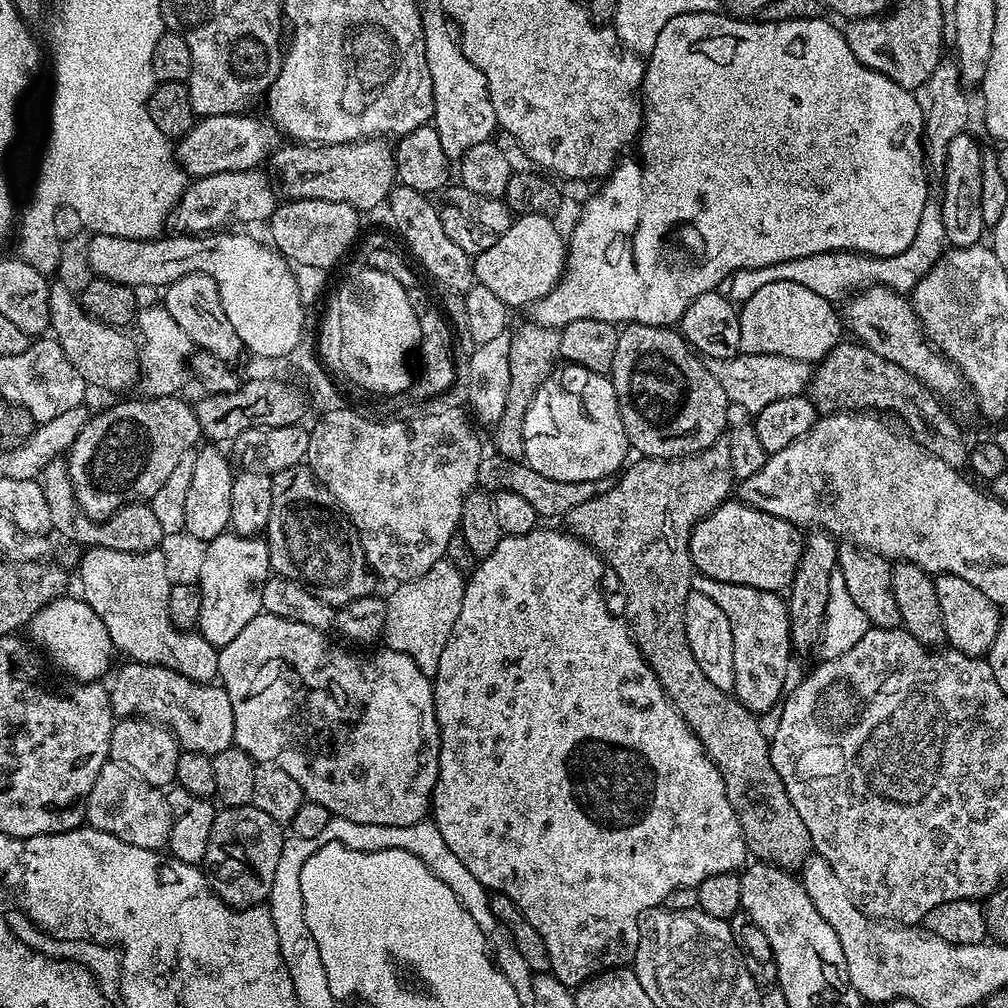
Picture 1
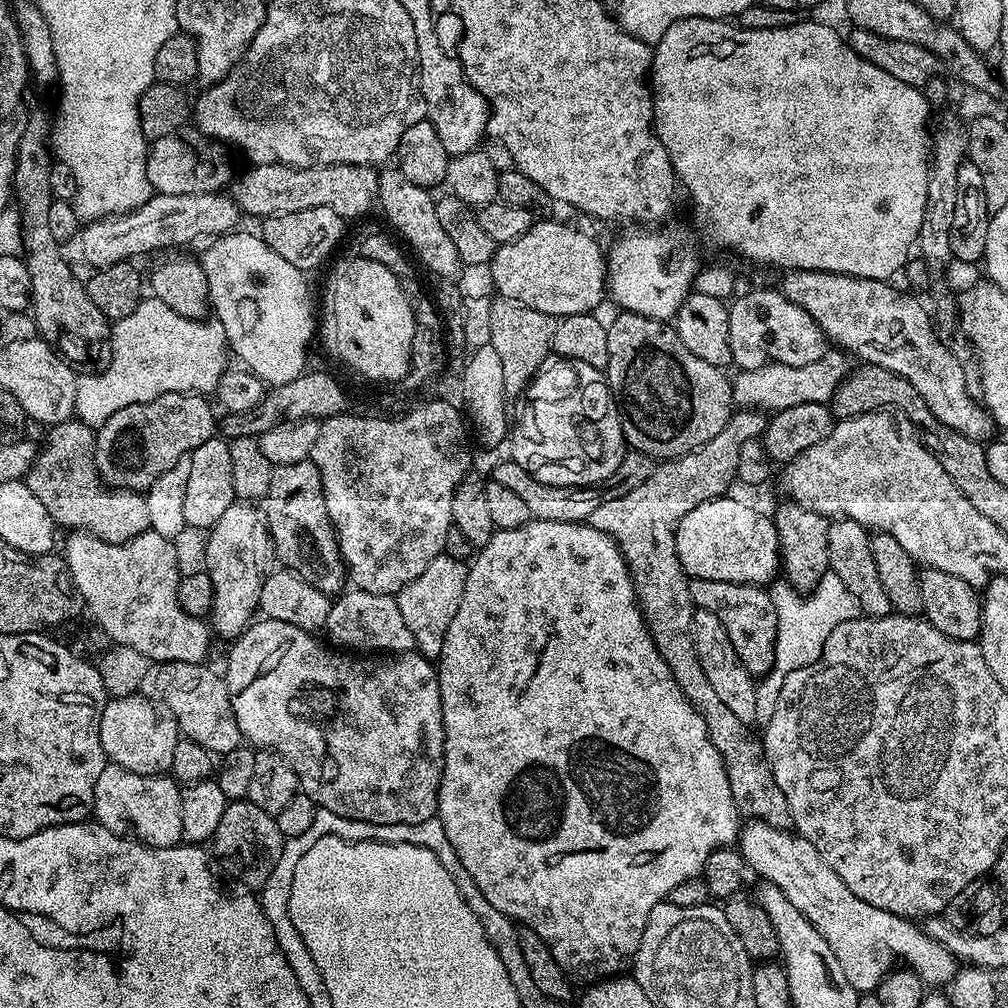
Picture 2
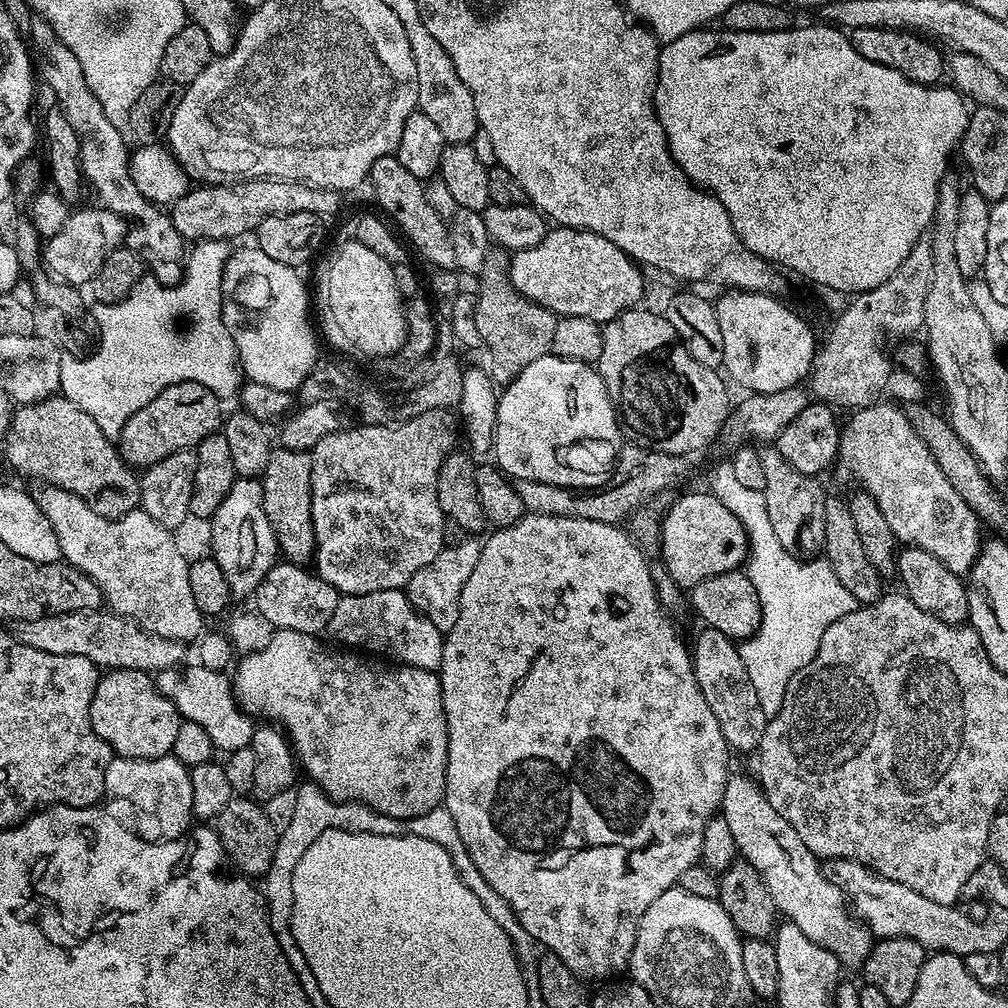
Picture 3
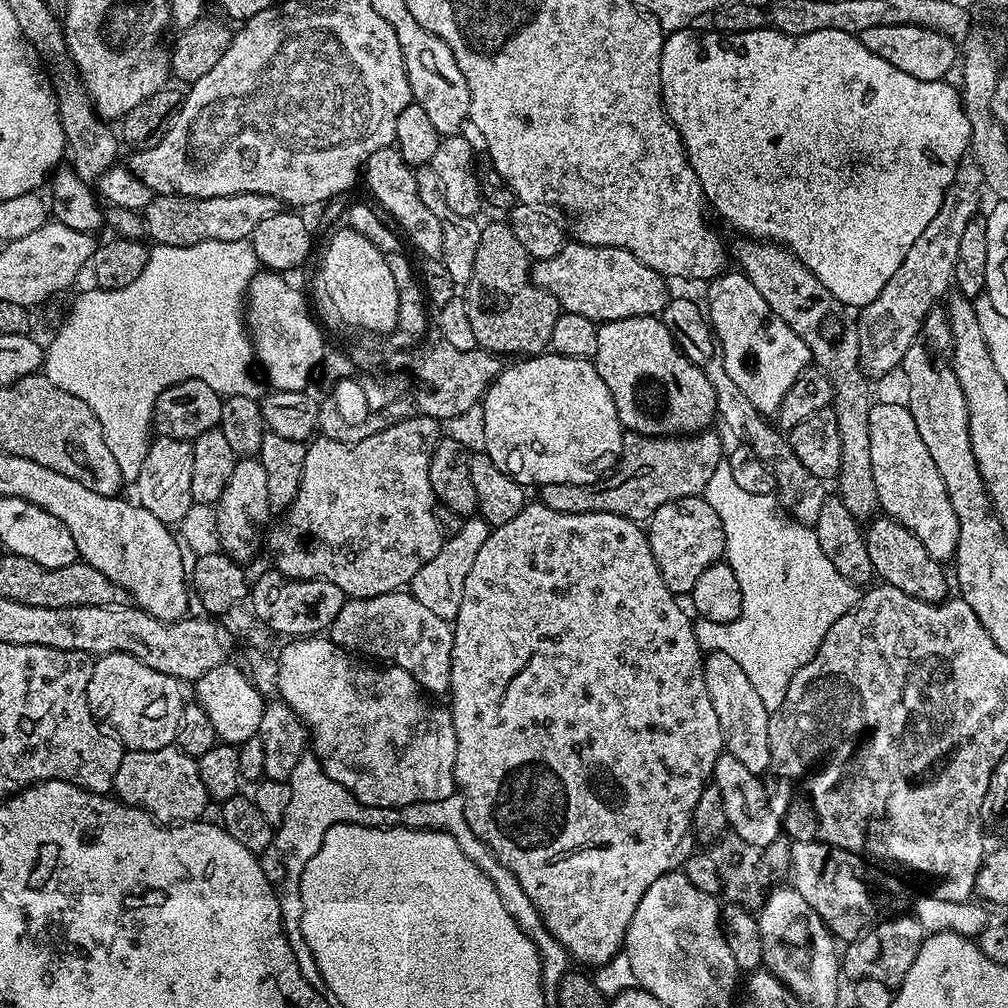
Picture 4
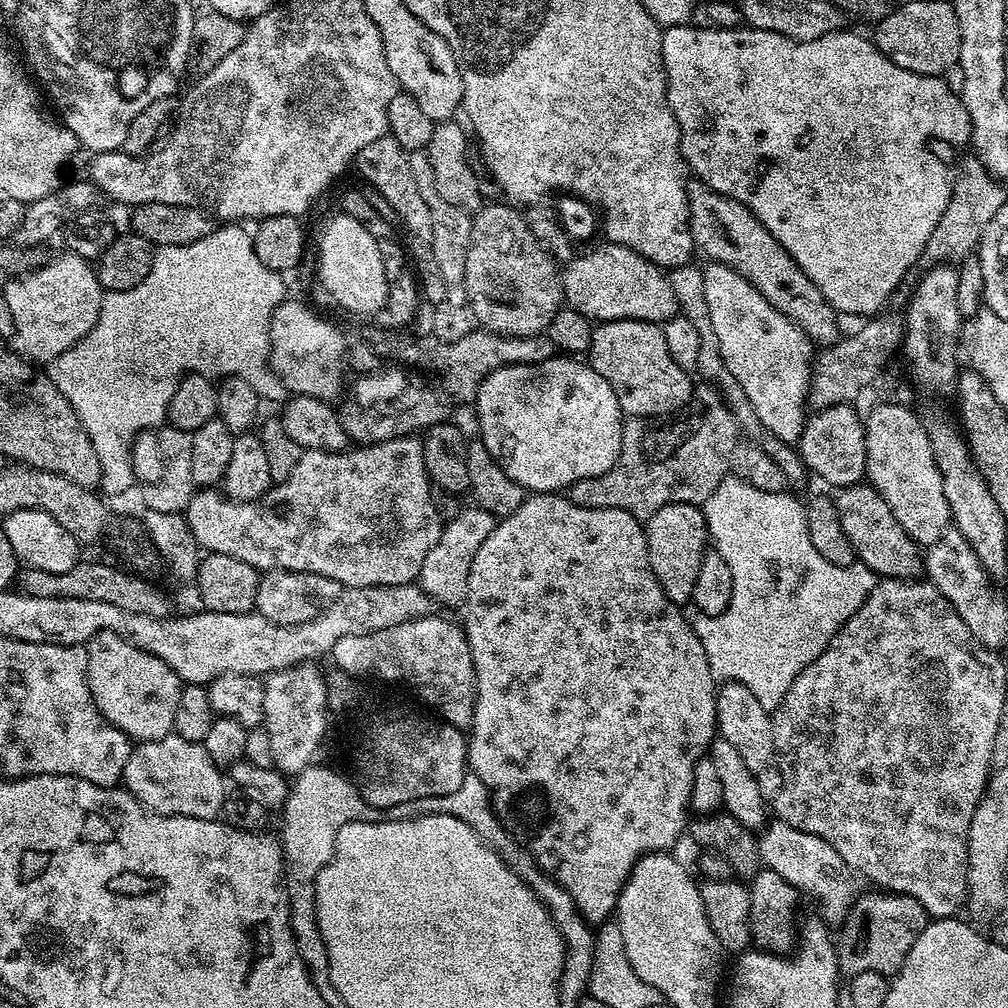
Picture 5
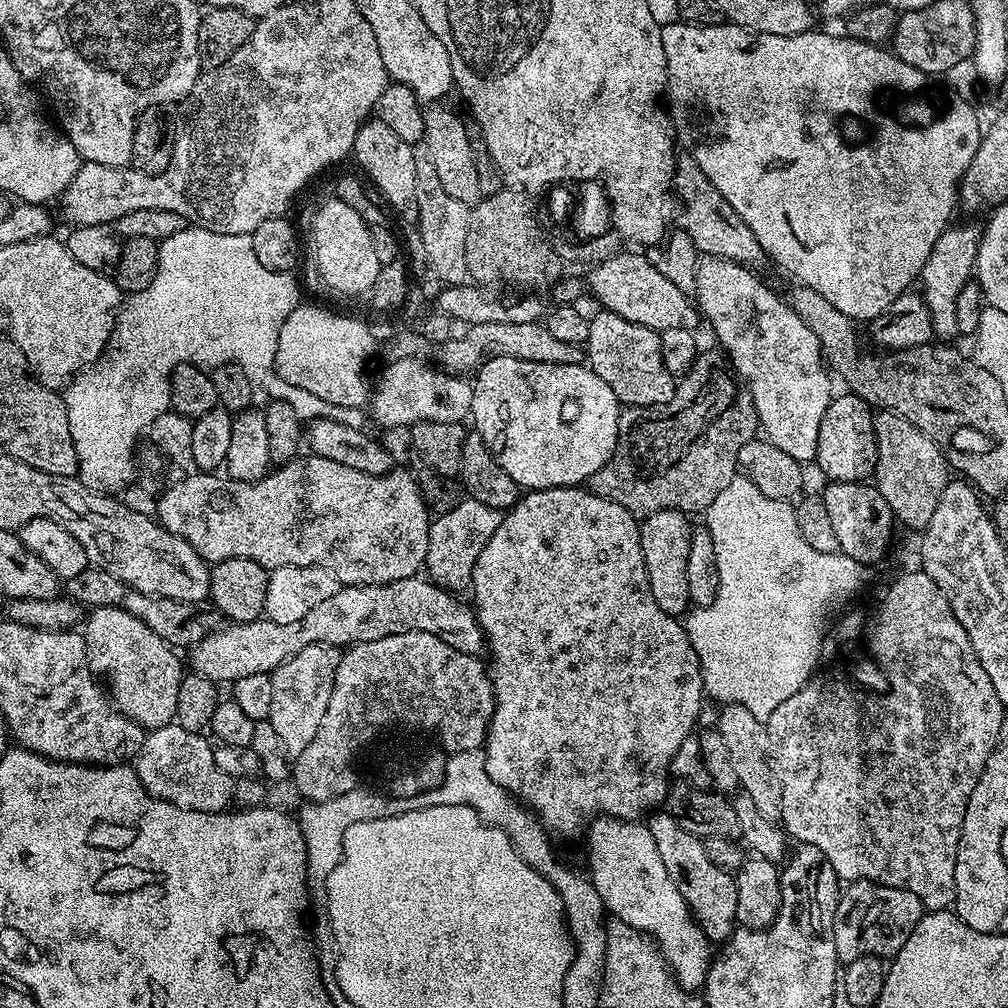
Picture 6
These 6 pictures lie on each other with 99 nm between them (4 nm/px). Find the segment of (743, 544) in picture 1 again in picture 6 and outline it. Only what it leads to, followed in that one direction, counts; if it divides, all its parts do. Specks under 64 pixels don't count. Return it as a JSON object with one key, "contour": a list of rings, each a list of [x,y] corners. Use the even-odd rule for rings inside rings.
{"contour":[[[658,510],[654,514],[643,517],[639,521],[640,541],[642,542],[642,558],[646,562],[646,574],[650,582],[650,594],[654,594],[654,602],[658,602],[661,610],[677,618],[689,611],[692,599],[690,586],[686,583],[686,558],[690,558],[690,542],[692,541],[693,525],[688,524],[689,517],[675,510]]]}

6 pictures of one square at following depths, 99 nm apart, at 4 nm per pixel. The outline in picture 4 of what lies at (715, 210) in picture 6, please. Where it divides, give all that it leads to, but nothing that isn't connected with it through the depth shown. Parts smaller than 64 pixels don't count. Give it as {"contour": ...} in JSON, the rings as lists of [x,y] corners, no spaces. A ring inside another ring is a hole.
{"contour":[[[740,238],[736,245],[731,245],[730,256],[733,261],[737,260],[739,271],[744,273],[744,277],[750,282],[754,282],[754,290],[766,298],[766,306],[806,342],[806,350],[810,354],[810,360],[815,367],[821,368],[830,378],[832,383],[832,412],[838,422],[838,434],[842,438],[842,462],[840,472],[834,477],[835,491],[838,493],[840,501],[850,510],[850,514],[858,521],[868,522],[877,515],[880,508],[880,495],[874,482],[874,466],[870,458],[870,410],[874,403],[872,392],[868,389],[869,377],[862,371],[860,362],[860,328],[856,325],[856,316],[850,311],[847,304],[838,302],[818,278],[800,259],[797,258],[790,249],[783,244],[775,242],[761,242],[755,238]]]}

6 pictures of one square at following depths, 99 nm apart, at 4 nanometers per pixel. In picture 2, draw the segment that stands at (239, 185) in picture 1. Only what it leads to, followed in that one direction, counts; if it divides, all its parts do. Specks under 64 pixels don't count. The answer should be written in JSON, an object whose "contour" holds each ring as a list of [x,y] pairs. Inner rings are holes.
{"contour":[[[219,192],[202,194],[153,194],[140,208],[118,216],[104,216],[85,223],[78,233],[78,245],[89,269],[105,268],[143,252],[156,252],[159,248],[176,248],[203,236],[215,238],[231,232],[242,220],[242,213],[231,195]]]}

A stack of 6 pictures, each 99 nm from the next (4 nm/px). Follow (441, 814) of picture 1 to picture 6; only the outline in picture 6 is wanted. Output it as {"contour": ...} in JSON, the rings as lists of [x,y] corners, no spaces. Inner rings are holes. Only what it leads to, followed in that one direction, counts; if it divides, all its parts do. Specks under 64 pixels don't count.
{"contour":[[[584,486],[525,491],[520,501],[501,515],[494,538],[482,546],[482,554],[478,554],[478,562],[474,562],[471,592],[476,621],[484,631],[487,651],[492,651],[490,675],[496,699],[496,709],[488,727],[488,739],[484,741],[482,749],[486,757],[486,774],[490,774],[498,786],[523,801],[552,834],[572,832],[576,828],[576,820],[587,821],[601,814],[636,822],[645,814],[659,809],[668,799],[668,774],[670,776],[673,771],[672,759],[678,754],[678,746],[682,746],[682,741],[693,735],[695,728],[692,727],[700,716],[706,693],[704,671],[698,654],[694,654],[687,627],[677,617],[661,610],[658,602],[654,602],[654,594],[650,594],[637,517],[618,506],[618,502],[610,502]]]}

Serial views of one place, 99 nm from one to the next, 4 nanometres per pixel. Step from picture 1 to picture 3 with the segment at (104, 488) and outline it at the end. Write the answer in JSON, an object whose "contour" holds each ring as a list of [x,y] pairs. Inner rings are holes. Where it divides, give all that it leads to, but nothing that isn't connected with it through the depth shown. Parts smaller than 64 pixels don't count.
{"contour":[[[178,382],[174,386],[166,386],[155,396],[150,403],[142,406],[130,422],[126,422],[124,431],[120,434],[118,451],[125,464],[133,470],[143,470],[154,462],[162,462],[162,458],[170,458],[175,452],[187,452],[195,449],[206,438],[217,435],[222,428],[222,415],[220,416],[221,397],[215,396],[206,386],[198,382]]]}

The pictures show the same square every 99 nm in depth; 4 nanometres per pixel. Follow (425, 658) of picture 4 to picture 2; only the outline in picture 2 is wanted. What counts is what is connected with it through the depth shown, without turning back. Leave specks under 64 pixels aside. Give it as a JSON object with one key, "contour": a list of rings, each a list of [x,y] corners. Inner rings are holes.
{"contour":[[[360,588],[341,591],[332,600],[326,632],[337,640],[337,645],[345,644],[340,646],[364,654],[399,654],[413,651],[416,647],[416,639],[414,634],[410,634],[410,626],[406,626],[406,621],[402,619],[402,610],[398,610],[396,597],[370,594]]]}

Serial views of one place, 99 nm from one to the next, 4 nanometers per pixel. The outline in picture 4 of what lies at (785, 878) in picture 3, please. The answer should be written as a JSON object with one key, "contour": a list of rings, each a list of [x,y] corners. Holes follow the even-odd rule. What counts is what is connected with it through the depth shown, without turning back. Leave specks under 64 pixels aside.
{"contour":[[[725,750],[714,762],[711,783],[716,784],[722,794],[722,806],[726,810],[729,829],[737,832],[742,838],[746,838],[746,842],[758,846],[761,850],[766,850],[768,863],[772,865],[773,869],[787,869],[790,864],[790,844],[787,839],[784,839],[785,841],[776,840],[782,836],[782,822],[774,814],[774,810],[770,810],[769,789],[766,787],[765,781],[761,777],[755,776],[744,763],[738,762],[738,758],[734,758],[734,754]]]}

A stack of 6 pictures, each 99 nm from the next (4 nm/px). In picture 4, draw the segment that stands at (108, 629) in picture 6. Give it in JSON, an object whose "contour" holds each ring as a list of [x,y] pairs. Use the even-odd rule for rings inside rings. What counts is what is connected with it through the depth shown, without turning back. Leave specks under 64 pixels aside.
{"contour":[[[111,652],[95,657],[86,698],[92,715],[111,729],[127,751],[162,750],[176,742],[178,718],[182,718],[186,703],[180,688],[183,688],[181,681],[150,670],[146,662],[138,662],[128,652]]]}

